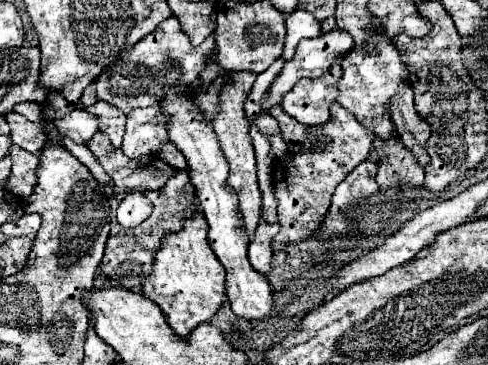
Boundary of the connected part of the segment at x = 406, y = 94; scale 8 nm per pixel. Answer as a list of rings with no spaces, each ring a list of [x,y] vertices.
[[[400,85],[396,89],[396,97],[392,97],[392,121],[402,137],[402,143],[416,153],[418,161],[422,165],[428,161],[426,155],[426,139],[430,137],[430,127],[420,121],[420,117],[414,111],[414,101],[412,101],[412,89],[410,85]]]

